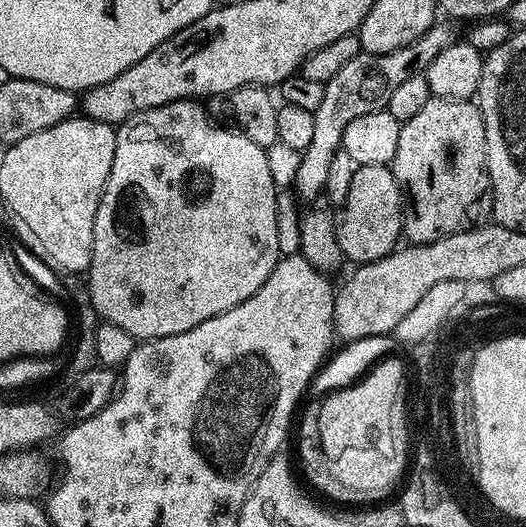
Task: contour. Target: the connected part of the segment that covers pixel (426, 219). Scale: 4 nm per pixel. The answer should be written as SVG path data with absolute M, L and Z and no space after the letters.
M431 97L413 120L400 125L397 152L389 165L403 187L403 238L408 243L435 242L450 234L484 225L492 217L493 195L487 167L485 124L474 101Z

